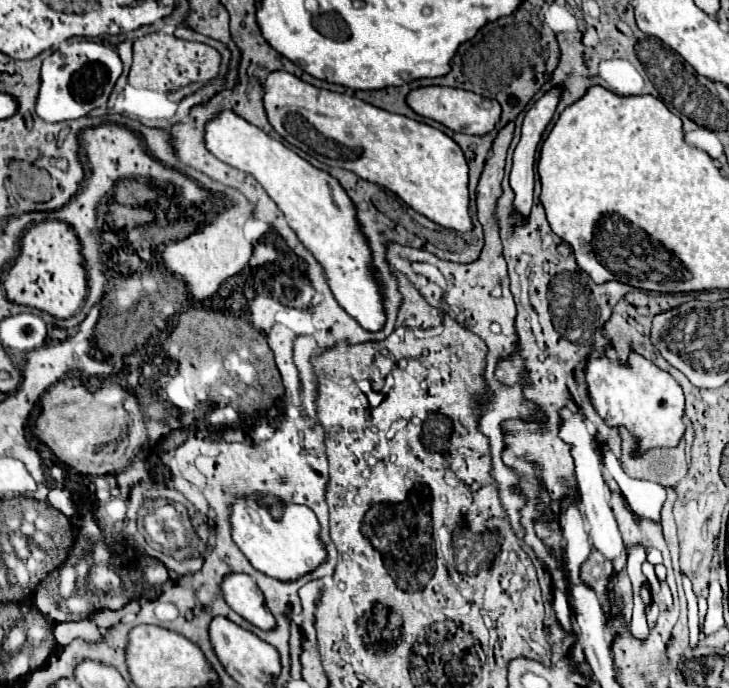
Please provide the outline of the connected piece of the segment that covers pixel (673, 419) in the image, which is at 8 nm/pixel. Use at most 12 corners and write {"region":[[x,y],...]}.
{"region":[[631,353],[585,375],[597,413],[639,451],[675,447],[685,397],[667,371]]}

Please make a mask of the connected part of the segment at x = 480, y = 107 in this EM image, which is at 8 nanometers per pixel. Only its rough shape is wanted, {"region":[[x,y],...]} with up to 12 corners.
{"region":[[419,87],[409,107],[451,131],[485,135],[501,105],[453,87]]}

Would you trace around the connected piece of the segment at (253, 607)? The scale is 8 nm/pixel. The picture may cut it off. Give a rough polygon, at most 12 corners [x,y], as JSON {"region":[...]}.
{"region":[[243,573],[225,577],[227,605],[261,631],[275,629],[257,583]]}

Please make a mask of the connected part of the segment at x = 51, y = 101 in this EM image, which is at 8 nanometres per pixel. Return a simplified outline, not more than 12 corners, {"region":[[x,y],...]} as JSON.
{"region":[[97,41],[43,61],[37,115],[49,123],[105,107],[123,63]]}

